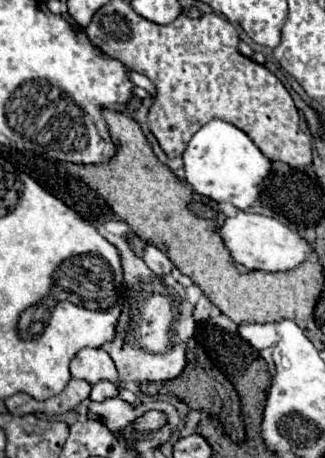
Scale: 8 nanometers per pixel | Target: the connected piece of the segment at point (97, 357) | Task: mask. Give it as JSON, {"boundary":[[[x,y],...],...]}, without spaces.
{"boundary":[[[81,349],[71,361],[73,379],[85,379],[89,385],[97,381],[117,383],[117,369],[113,359],[103,349]]]}

